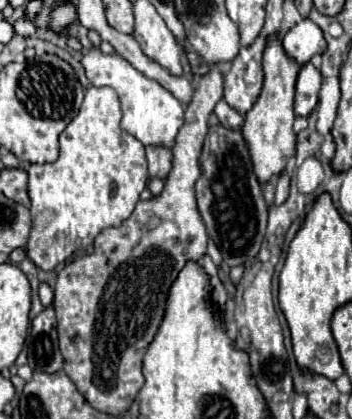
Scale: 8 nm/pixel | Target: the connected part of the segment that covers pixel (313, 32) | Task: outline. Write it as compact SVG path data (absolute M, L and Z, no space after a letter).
M303 19L285 33L283 47L289 57L293 57L299 65L305 65L315 53L323 53L327 43L319 25L315 25L311 19Z

